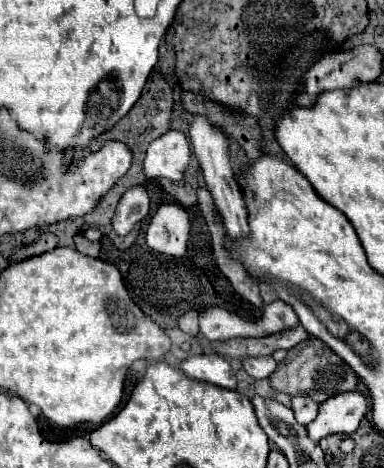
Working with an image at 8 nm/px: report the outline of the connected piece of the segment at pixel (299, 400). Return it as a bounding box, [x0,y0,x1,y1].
[292,397,318,425]

